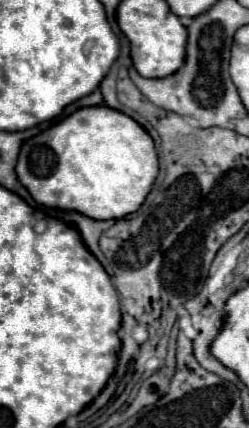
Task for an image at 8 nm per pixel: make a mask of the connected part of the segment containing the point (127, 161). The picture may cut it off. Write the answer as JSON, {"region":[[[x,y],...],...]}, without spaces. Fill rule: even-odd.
{"region":[[[107,105],[85,107],[23,143],[17,161],[17,177],[41,205],[79,211],[91,219],[121,219],[135,213],[151,191],[157,177],[157,151],[149,133],[125,113]]]}

